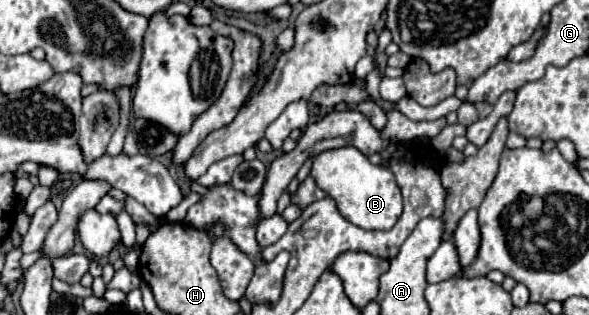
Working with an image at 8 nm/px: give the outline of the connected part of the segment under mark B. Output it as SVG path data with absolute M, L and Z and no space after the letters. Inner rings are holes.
M353 146L321 152L313 158L311 178L337 202L339 212L353 224L365 230L389 230L395 226L403 212L401 190L395 184L395 176L387 166L375 166L365 154Z

